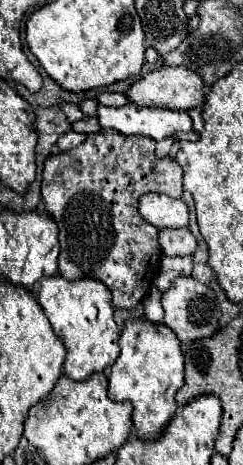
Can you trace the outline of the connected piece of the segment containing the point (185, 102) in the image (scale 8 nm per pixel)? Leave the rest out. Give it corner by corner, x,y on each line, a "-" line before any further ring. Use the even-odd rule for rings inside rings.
161,66
135,82
127,98
139,106
159,106
171,110
189,110
205,100
205,84
197,72
183,66

